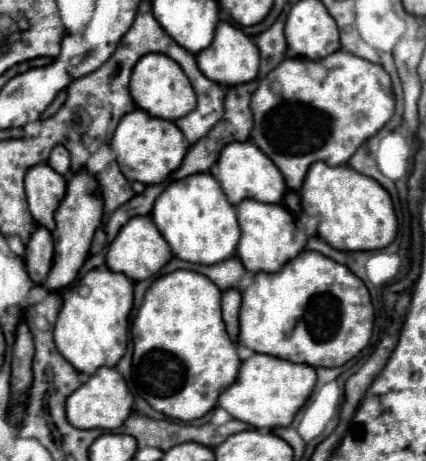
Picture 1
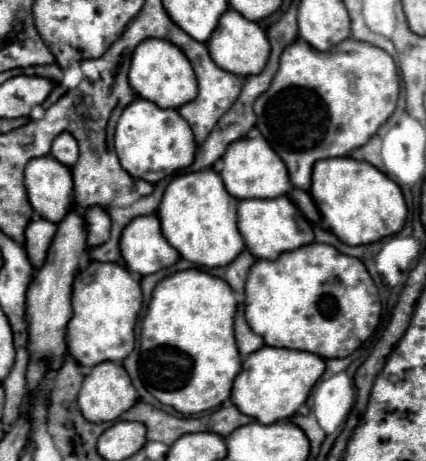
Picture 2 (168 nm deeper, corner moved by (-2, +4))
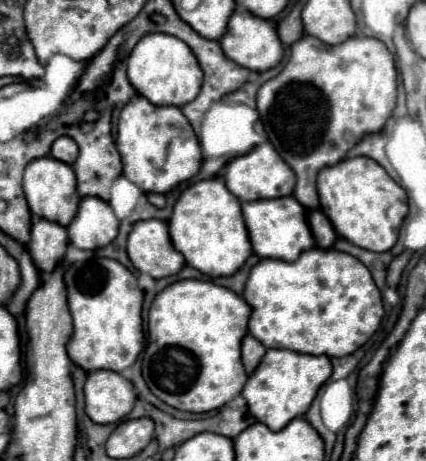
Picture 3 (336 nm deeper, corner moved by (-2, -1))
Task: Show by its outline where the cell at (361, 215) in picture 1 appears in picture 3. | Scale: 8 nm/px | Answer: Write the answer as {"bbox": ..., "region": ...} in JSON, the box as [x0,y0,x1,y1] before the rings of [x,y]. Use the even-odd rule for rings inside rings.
{"bbox":[318,156,408,252],"region":[[[358,156],[340,160],[336,166],[326,166],[318,174],[320,210],[330,218],[336,234],[358,248],[370,252],[390,250],[408,214],[408,200],[404,190],[386,174],[386,170],[372,158]]]}

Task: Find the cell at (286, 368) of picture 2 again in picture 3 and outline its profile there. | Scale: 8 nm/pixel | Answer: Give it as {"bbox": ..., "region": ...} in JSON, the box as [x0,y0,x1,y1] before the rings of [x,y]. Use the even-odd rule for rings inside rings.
{"bbox":[242,350,332,432],"region":[[[268,350],[260,366],[250,374],[242,396],[246,398],[250,414],[276,432],[282,430],[290,420],[304,416],[318,388],[330,378],[330,374],[332,364],[328,356],[310,356],[292,350]]]}

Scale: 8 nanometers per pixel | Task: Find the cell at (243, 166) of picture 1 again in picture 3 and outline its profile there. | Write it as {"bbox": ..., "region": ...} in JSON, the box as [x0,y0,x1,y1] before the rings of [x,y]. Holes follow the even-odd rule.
{"bbox":[224,142,296,202],"region":[[[264,142],[256,148],[252,148],[248,154],[236,156],[226,164],[226,176],[224,182],[228,190],[242,202],[254,202],[260,198],[280,198],[288,196],[294,190],[296,178],[292,168],[280,158],[280,154],[274,150],[270,142]]]}

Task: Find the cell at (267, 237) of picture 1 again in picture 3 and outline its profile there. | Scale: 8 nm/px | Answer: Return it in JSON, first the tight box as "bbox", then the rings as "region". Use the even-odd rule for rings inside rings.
{"bbox":[242,196,316,262],"region":[[[292,196],[274,198],[274,200],[258,200],[258,202],[244,202],[242,214],[244,214],[246,228],[248,228],[252,250],[260,258],[280,258],[286,262],[294,262],[300,256],[300,252],[316,246],[316,240],[310,232],[308,220],[306,220],[306,210]]]}

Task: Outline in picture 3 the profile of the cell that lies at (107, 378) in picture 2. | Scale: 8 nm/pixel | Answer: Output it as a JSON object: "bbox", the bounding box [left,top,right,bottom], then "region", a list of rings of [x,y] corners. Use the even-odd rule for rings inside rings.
{"bbox":[84,370,136,424],"region":[[[96,370],[84,384],[86,414],[96,424],[116,424],[132,412],[136,402],[134,386],[114,370]]]}

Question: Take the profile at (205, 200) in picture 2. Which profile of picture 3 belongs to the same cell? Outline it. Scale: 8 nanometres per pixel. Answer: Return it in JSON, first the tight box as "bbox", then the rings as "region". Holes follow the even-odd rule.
{"bbox":[168,176,252,276],"region":[[[220,176],[200,180],[188,186],[172,208],[168,220],[170,238],[176,250],[184,254],[186,264],[200,270],[206,276],[232,276],[252,252],[248,232],[242,220],[242,210],[238,198],[226,188]]]}

